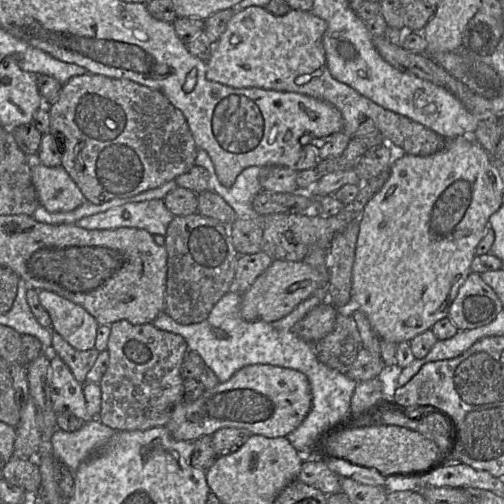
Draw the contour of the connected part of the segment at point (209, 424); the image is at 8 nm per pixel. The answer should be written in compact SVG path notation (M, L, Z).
M253 364L235 372L228 381L204 390L195 401L177 404L166 427L179 441L195 441L222 428L244 428L251 435L267 438L286 437L302 423L311 405L311 387L305 374L290 368Z

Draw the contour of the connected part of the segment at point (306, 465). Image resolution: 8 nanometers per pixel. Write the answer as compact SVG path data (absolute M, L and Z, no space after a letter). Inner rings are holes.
M305 459L297 480L319 489L327 496L342 492L340 477L328 468L325 461L319 459Z

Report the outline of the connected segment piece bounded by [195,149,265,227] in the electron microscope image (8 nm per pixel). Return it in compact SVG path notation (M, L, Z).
M198 149L195 165L209 172L210 189L207 191L219 194L232 207L237 218L252 220L260 223L262 227L262 219L265 215L258 214L252 206L254 197L262 190L259 180L262 167L245 168L232 186L225 187L218 180L213 162L206 151Z

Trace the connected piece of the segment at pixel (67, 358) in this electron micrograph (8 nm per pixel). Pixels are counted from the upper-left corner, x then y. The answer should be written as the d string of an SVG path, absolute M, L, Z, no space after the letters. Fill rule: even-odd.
M52 332L51 355L58 356L70 369L75 379L86 383L86 376L92 369L99 351L95 348L86 351L79 351L66 342L60 334Z

